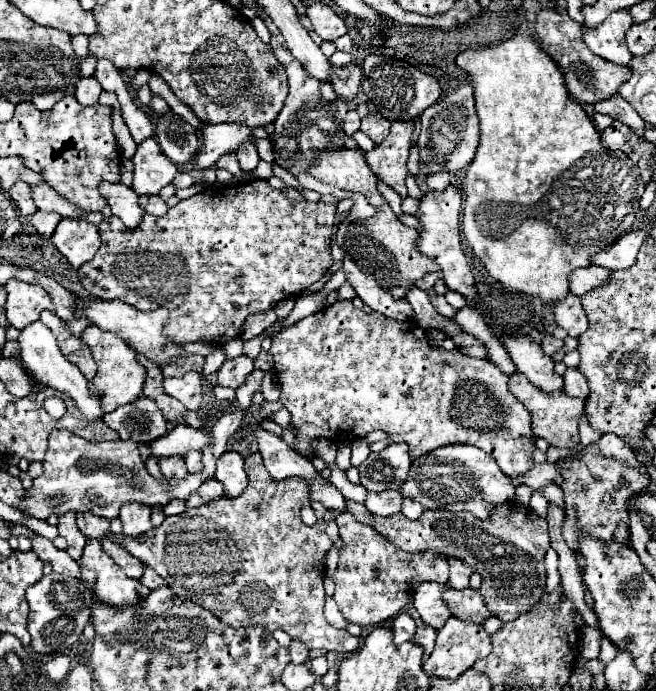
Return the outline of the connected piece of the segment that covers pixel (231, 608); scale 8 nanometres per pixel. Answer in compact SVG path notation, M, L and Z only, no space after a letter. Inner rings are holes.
M260 454L246 458L248 486L238 498L216 498L202 508L186 510L178 516L168 516L158 528L130 538L126 534L108 532L106 538L118 542L142 564L154 568L184 600L190 600L232 628L262 626L266 632L284 630L290 638L304 642L308 648L324 648L336 652L354 652L358 638L348 630L332 628L324 618L324 558L332 546L324 520L306 526L300 510L310 506L310 490L302 478L274 482L262 464Z

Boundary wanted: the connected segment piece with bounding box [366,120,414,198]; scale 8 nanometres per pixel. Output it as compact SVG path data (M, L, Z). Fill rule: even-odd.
M396 120L392 122L386 140L380 142L372 152L366 152L366 162L372 168L372 172L378 178L386 180L386 184L392 186L402 198L406 196L404 178L408 174L406 160L412 142L412 130L414 130L412 122Z

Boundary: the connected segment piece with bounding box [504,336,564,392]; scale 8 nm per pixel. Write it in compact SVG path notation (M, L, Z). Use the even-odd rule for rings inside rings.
M526 336L518 338L504 338L504 346L522 372L538 390L542 392L556 392L564 390L564 378L554 372L554 362L548 358L538 344L534 344Z

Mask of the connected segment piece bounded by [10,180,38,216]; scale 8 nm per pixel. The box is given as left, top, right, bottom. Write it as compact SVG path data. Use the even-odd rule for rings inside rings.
M22 180L16 182L16 186L10 190L10 196L12 196L12 200L16 200L22 216L30 216L30 214L34 214L38 210L36 204L34 204L34 200L32 200L32 188L30 188L30 184L26 184Z

